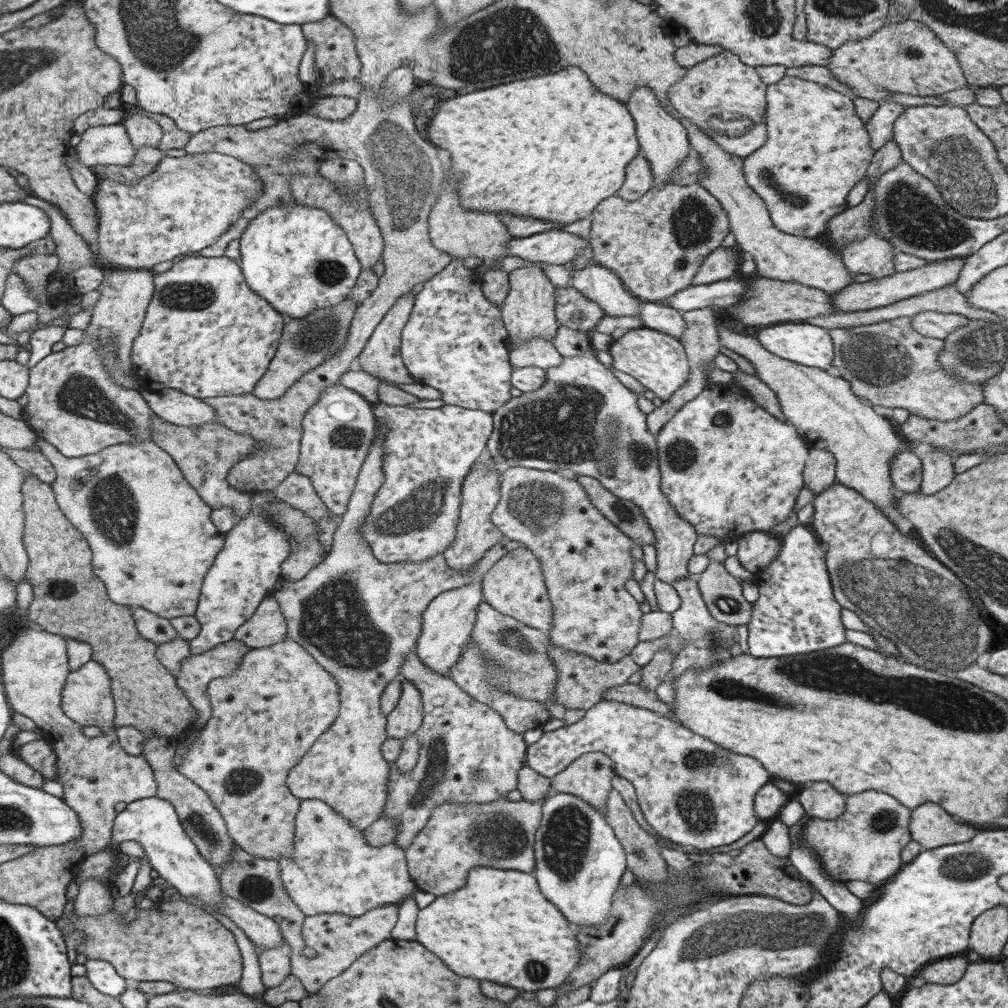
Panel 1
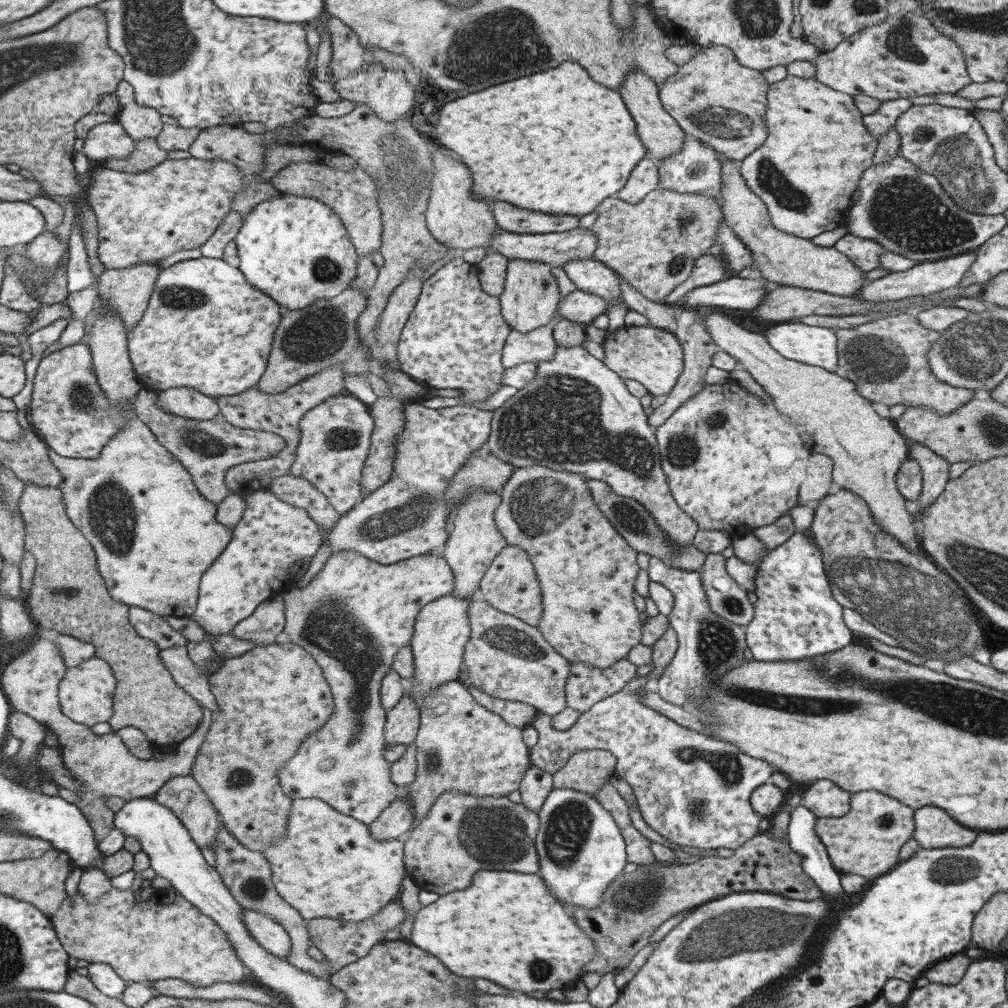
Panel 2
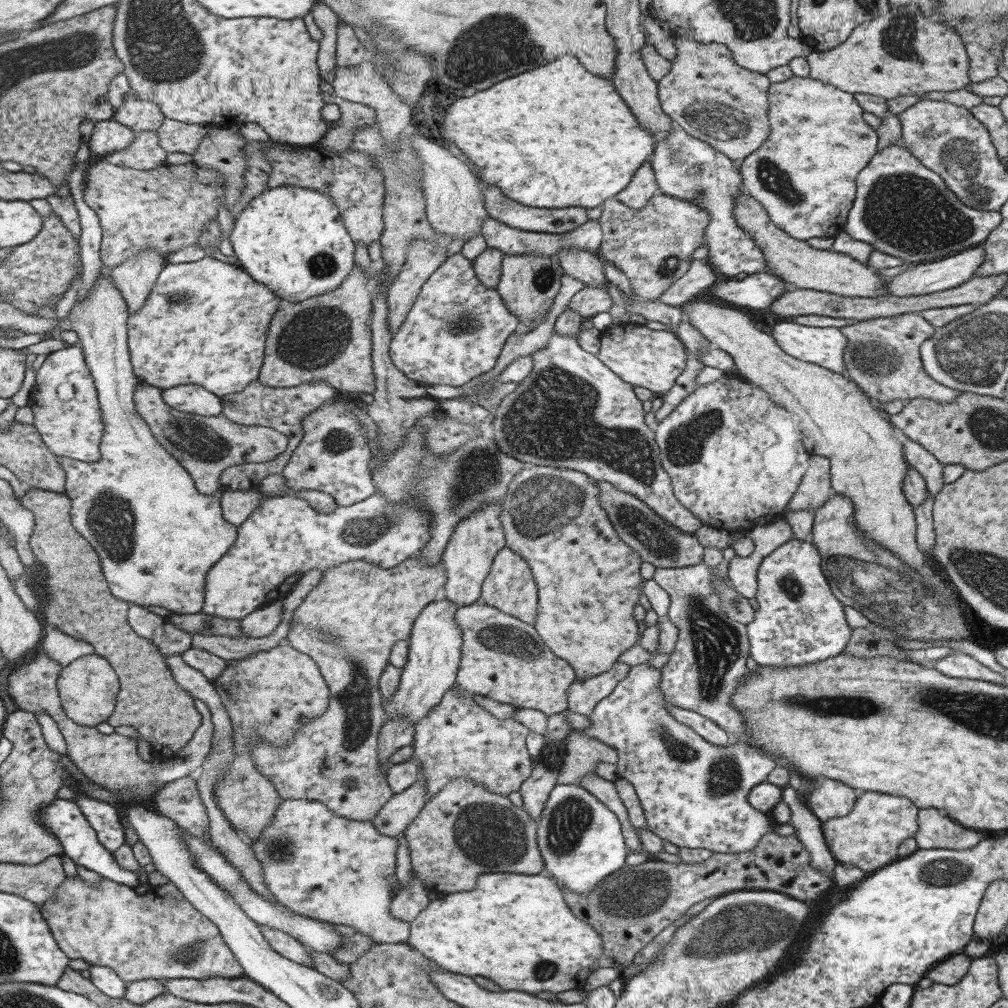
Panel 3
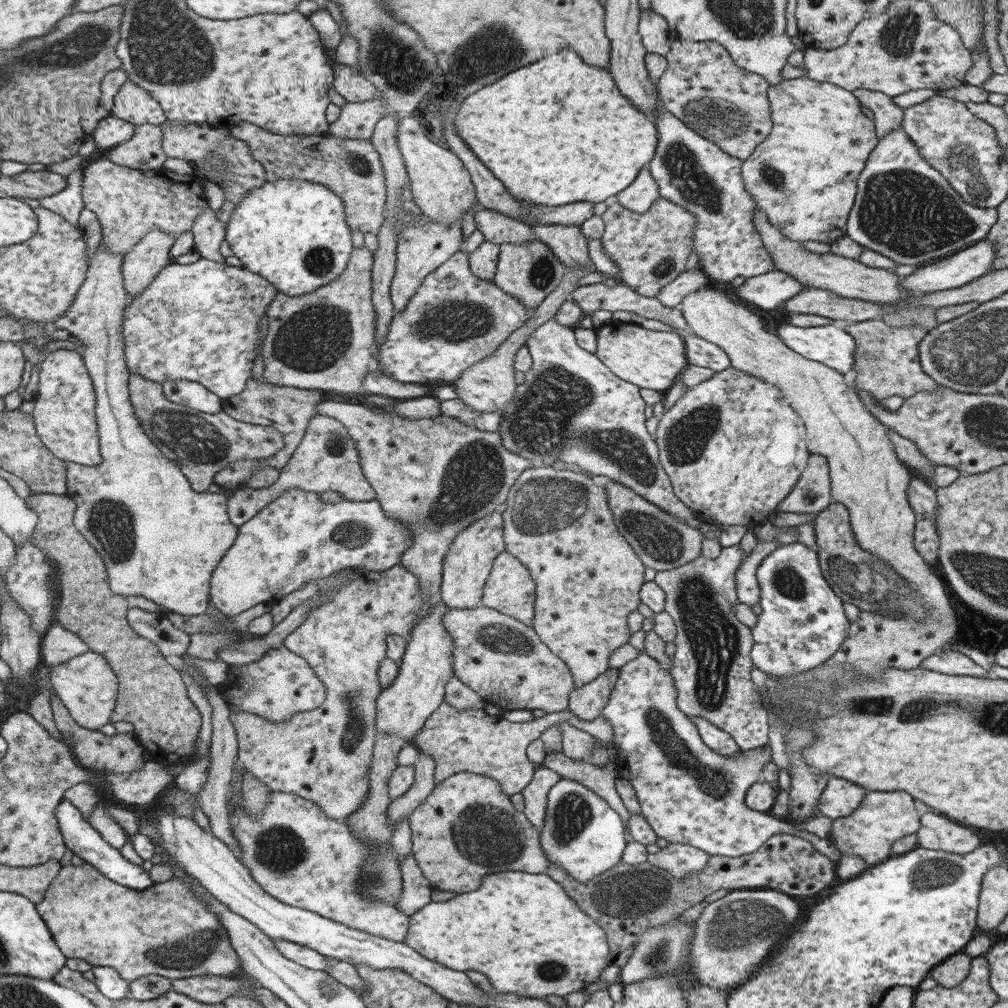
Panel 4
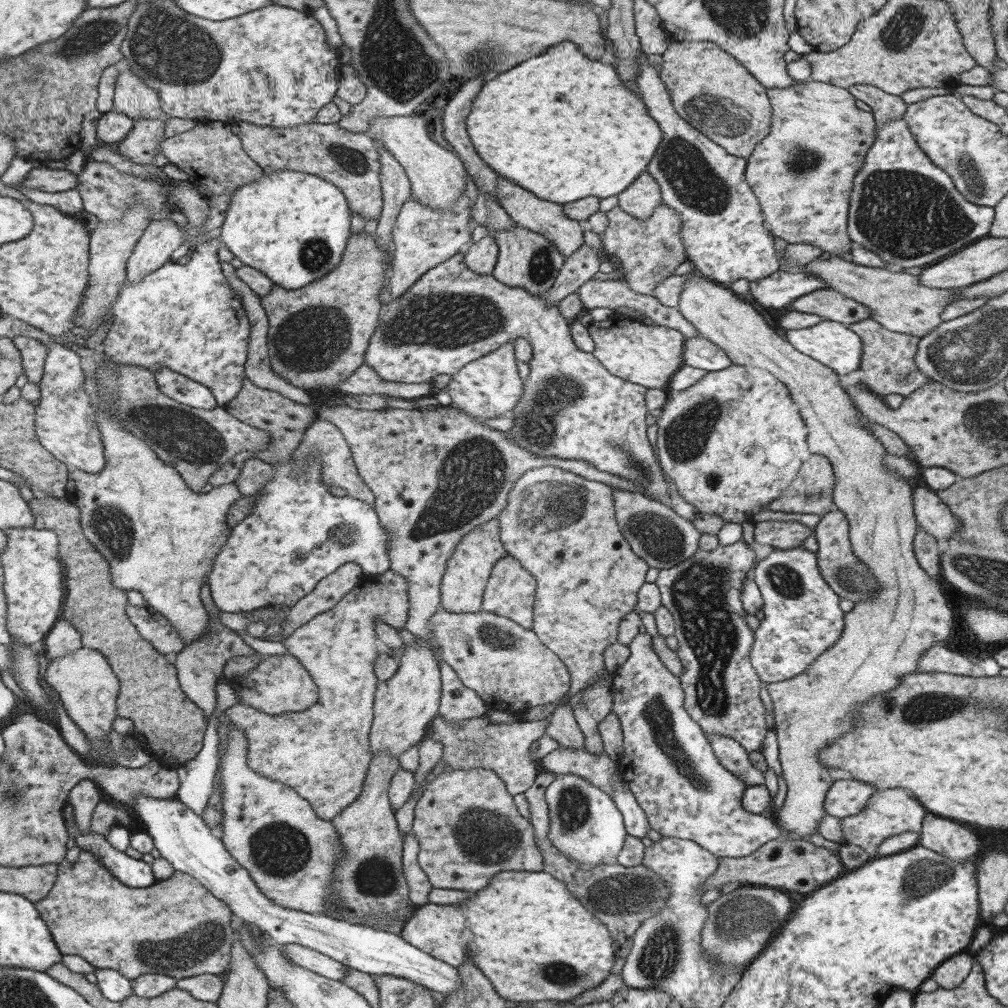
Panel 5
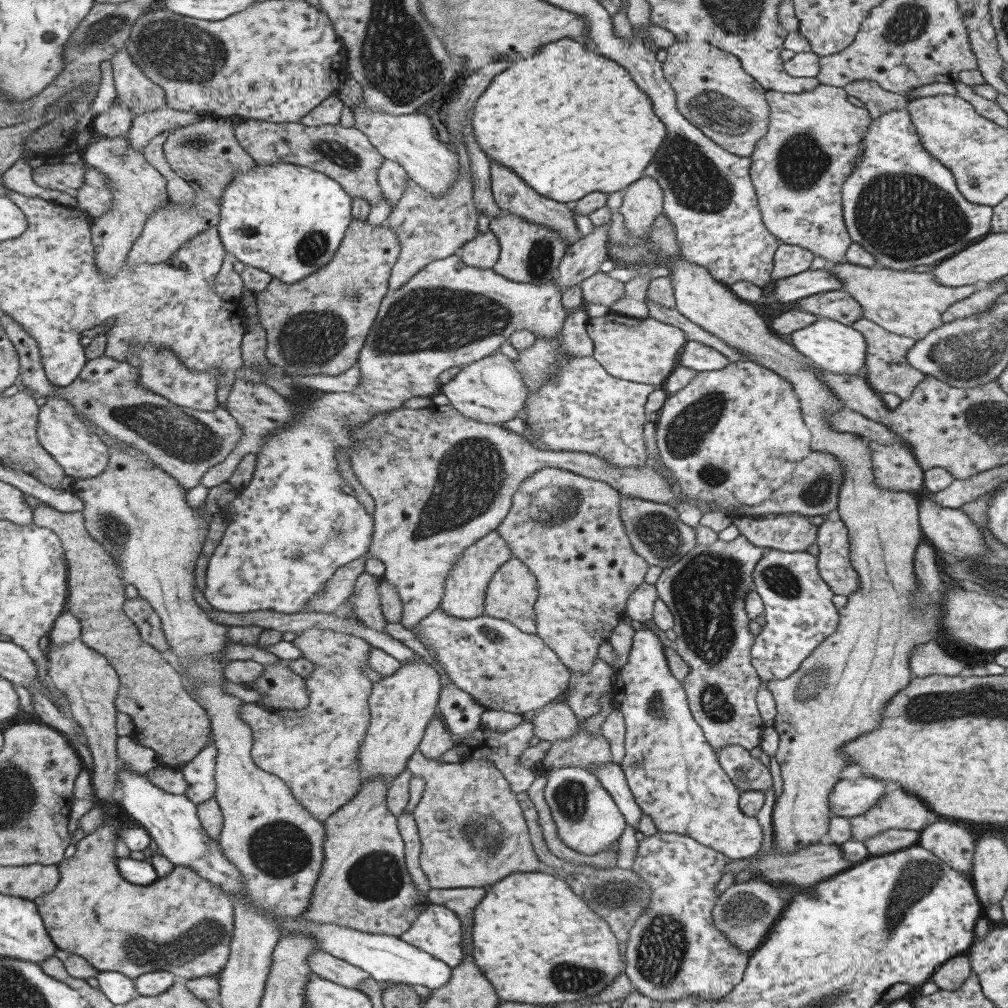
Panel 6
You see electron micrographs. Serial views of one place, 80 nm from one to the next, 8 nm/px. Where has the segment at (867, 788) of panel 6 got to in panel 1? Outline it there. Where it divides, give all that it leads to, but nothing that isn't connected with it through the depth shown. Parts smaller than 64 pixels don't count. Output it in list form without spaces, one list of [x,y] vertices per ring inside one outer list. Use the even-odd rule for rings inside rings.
[[[817,782],[809,784],[804,790],[801,790],[797,794],[797,802],[801,805],[804,810],[804,814],[809,817],[817,817],[819,819],[834,819],[837,818],[845,808],[846,796],[835,790],[827,782]]]

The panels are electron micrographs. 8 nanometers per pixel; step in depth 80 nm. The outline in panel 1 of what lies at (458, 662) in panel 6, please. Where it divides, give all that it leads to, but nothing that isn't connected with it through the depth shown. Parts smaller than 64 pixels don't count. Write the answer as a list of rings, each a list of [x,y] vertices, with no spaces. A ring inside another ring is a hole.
[[[482,601],[476,608],[470,636],[480,650],[480,657],[490,666],[486,672],[486,681],[491,686],[509,691],[522,699],[539,701],[545,705],[550,718],[563,719],[565,707],[554,702],[552,698],[557,673],[546,655],[547,646],[550,645],[546,632],[525,626]]]

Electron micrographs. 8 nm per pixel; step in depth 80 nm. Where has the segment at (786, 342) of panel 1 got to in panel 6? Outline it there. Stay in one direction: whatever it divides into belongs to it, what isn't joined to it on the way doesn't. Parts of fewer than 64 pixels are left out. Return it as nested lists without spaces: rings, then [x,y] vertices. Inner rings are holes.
[[[821,319],[813,321],[811,324],[794,330],[790,336],[791,346],[797,352],[807,357],[815,367],[833,374],[853,374],[864,366],[864,356],[866,344],[863,335],[850,325],[840,324],[836,320]]]

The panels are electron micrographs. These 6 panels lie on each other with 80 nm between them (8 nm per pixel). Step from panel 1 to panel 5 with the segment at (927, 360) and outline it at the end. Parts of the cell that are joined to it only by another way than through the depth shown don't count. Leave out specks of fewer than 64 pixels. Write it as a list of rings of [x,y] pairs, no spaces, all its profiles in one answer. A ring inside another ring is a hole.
[[[871,318],[851,323],[847,328],[860,338],[862,351],[859,369],[862,377],[859,382],[871,393],[881,398],[887,394],[899,394],[904,397],[929,380],[913,362],[919,337],[887,330]]]

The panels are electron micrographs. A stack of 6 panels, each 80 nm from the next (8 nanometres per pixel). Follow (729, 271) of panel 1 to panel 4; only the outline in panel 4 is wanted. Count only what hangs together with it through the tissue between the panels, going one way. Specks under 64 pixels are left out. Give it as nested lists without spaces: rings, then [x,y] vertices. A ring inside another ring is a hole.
[[[698,265],[691,270],[685,270],[678,275],[673,281],[659,289],[655,299],[664,306],[678,308],[681,300],[685,296],[706,286],[707,275],[701,272]]]

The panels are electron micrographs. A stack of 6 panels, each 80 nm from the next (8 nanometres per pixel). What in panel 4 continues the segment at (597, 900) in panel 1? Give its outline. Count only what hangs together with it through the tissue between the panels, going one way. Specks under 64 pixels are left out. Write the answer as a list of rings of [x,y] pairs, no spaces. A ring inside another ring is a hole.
[[[561,778],[547,791],[544,823],[538,833],[538,843],[548,864],[560,866],[577,882],[587,882],[621,862],[626,842],[619,815],[579,782]]]

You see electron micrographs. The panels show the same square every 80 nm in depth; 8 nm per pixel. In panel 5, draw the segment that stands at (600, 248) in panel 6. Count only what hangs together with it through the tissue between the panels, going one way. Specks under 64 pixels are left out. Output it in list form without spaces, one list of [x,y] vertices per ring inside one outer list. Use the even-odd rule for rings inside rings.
[[[585,243],[569,254],[564,258],[551,288],[544,293],[547,305],[558,305],[565,296],[576,292],[581,284],[592,279],[600,264],[597,253]]]

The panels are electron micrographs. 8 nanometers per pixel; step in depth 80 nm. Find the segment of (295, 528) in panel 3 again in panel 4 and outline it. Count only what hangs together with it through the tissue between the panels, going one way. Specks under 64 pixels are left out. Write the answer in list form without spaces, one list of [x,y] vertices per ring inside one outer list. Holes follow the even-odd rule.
[[[292,488],[240,526],[239,542],[235,542],[231,554],[226,554],[227,558],[223,558],[218,565],[219,570],[215,569],[212,576],[210,602],[219,612],[227,617],[239,616],[254,606],[274,604],[287,594],[303,588],[311,579],[320,584],[349,567],[365,567],[372,571],[391,569],[412,544],[410,530],[399,519],[386,517],[376,498],[369,502],[343,500],[331,504],[320,500],[320,496],[319,492]]]

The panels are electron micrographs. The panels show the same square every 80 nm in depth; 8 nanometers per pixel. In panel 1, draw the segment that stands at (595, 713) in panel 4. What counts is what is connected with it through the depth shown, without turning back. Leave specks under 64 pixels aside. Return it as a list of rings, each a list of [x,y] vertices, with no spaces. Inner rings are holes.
[[[550,640],[549,643],[546,655],[550,658],[557,673],[552,698],[554,698],[554,702],[564,706],[566,710],[587,710],[591,708],[602,700],[602,694],[606,693],[608,688],[613,689],[616,686],[624,685],[627,683],[627,678],[640,669],[640,666],[635,664],[629,655],[625,655],[612,663],[597,662],[586,654],[573,653],[554,645]]]

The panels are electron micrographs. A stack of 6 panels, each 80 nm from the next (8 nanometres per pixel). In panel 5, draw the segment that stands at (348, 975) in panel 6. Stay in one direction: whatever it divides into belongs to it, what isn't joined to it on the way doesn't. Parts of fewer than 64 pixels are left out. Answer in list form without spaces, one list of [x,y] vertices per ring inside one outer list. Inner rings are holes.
[[[284,945],[286,954],[299,966],[318,972],[323,976],[341,980],[345,976],[346,964],[319,952],[318,950],[301,945]]]

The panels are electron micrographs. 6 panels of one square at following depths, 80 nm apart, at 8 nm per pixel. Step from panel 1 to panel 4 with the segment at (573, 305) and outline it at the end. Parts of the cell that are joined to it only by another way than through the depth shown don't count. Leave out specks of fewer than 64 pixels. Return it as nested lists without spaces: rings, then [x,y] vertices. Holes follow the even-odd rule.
[[[621,282],[614,286],[607,286],[602,283],[577,286],[577,288],[573,289],[573,292],[571,292],[569,300],[573,301],[573,303],[579,307],[584,316],[590,316],[597,310],[609,311],[611,313],[615,311],[625,311],[636,314],[637,316],[649,318],[649,320],[659,320],[659,322],[663,322],[663,324],[667,324],[667,326],[673,328],[679,328],[679,330],[687,329],[686,322],[678,308],[661,305],[654,297],[646,298],[640,296]]]

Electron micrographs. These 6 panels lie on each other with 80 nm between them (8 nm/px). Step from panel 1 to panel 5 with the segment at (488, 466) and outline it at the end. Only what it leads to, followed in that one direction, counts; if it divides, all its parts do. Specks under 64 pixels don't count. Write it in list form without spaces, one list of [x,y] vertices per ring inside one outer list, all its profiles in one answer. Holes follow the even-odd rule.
[[[498,517],[476,526],[469,533],[463,535],[454,546],[451,556],[444,566],[441,580],[441,605],[445,611],[452,613],[474,613],[480,610],[484,586],[490,575],[491,567],[506,550],[503,548],[499,536]]]

